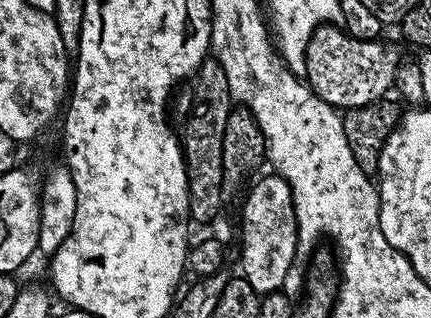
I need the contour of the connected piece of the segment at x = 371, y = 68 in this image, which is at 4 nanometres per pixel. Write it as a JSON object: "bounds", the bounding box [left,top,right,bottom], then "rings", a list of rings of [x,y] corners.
{"bounds":[305,24,401,111],"rings":[[[338,24],[320,25],[309,39],[305,80],[311,90],[325,103],[340,111],[356,109],[374,101],[384,100],[396,88],[395,76],[401,64],[399,49],[395,45],[382,45],[382,40],[362,41],[351,36]]]}

